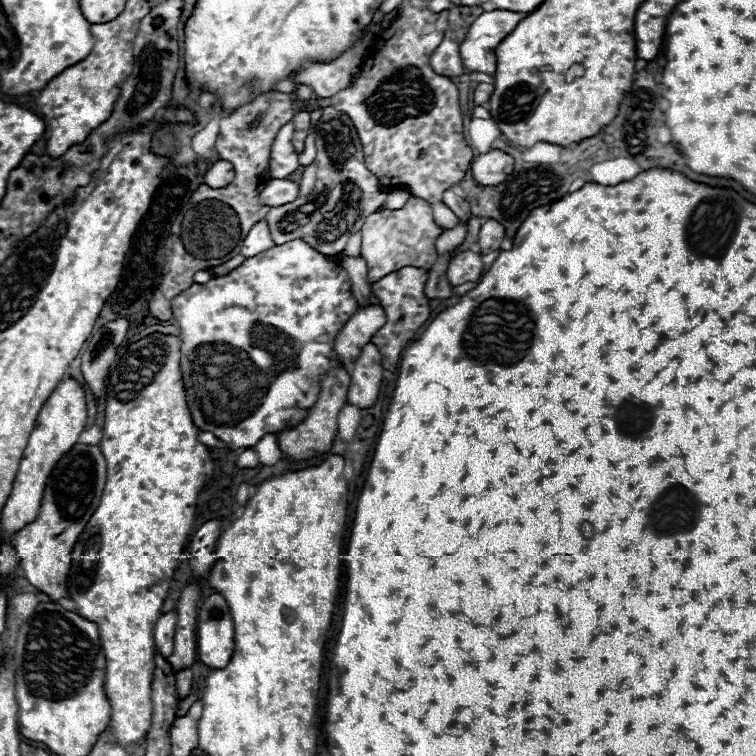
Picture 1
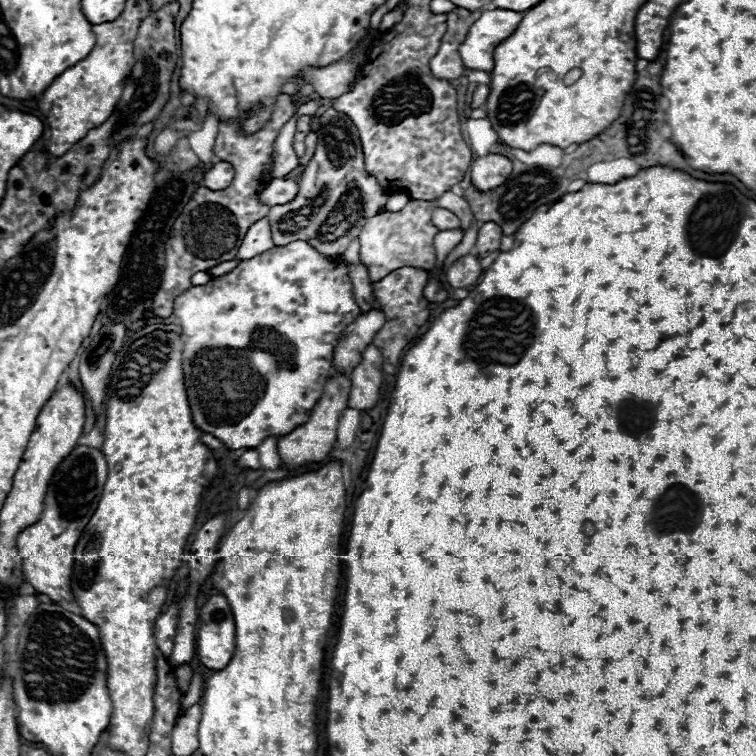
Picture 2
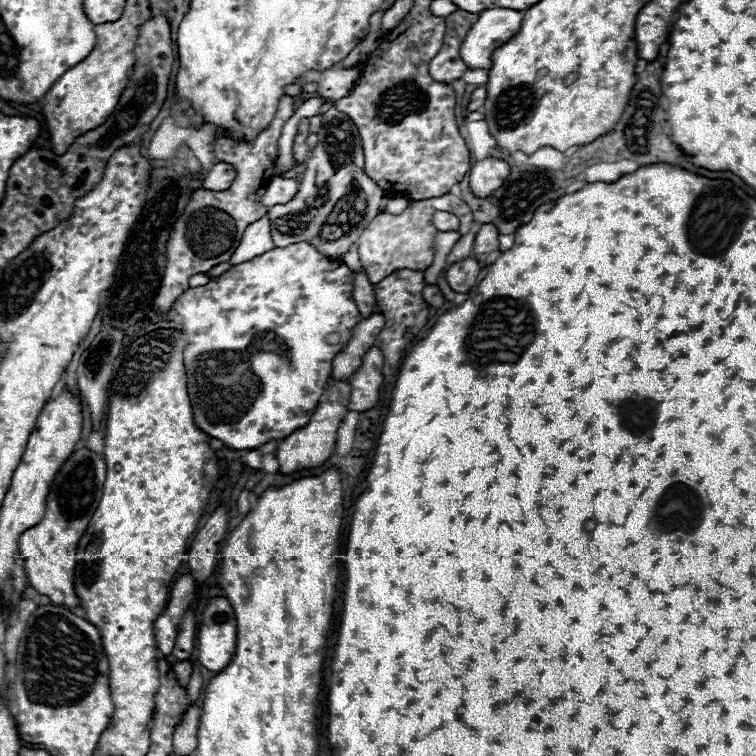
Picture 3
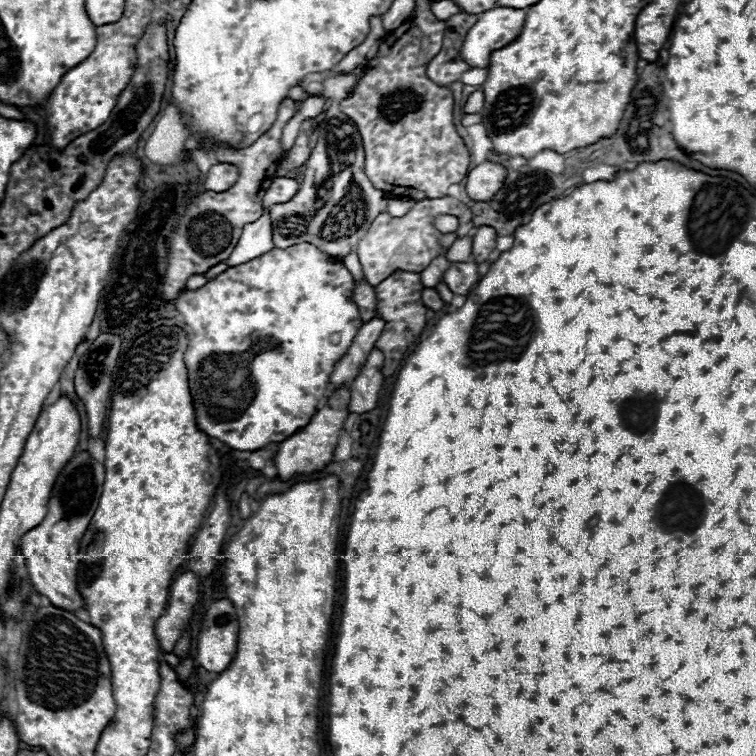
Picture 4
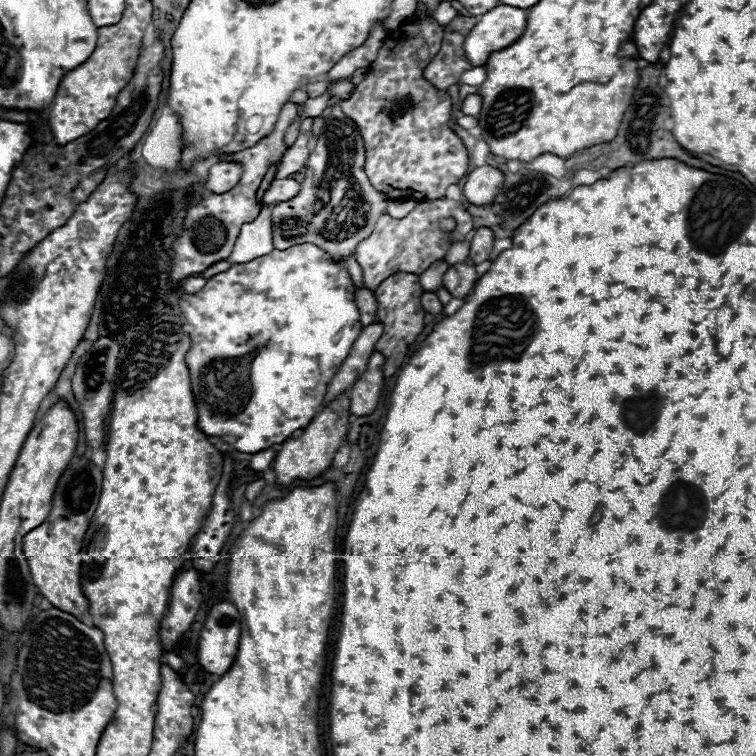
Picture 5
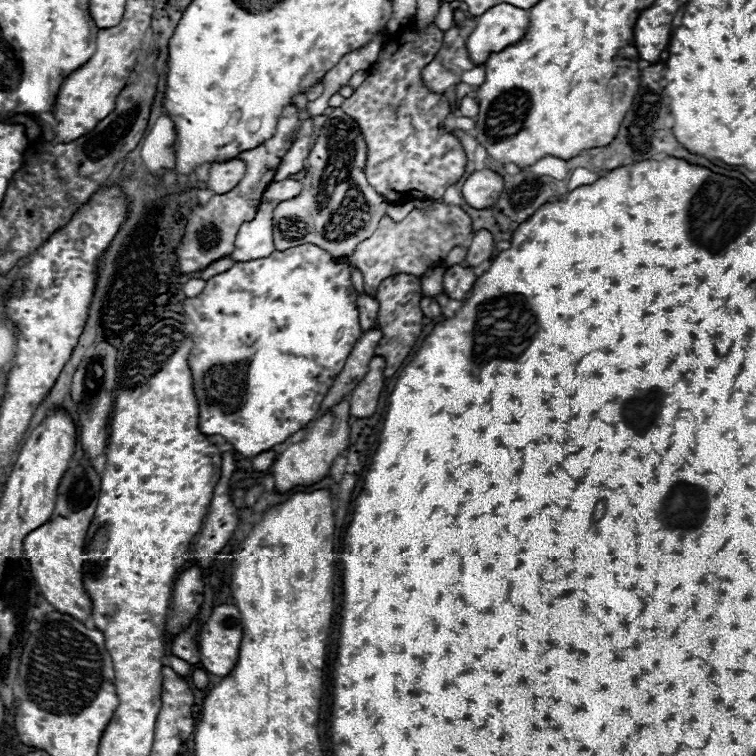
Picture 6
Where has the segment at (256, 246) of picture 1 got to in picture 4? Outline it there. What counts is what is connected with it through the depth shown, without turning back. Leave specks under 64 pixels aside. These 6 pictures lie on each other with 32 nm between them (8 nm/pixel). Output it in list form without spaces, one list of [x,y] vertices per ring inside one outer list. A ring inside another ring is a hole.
[[[264,208],[262,216],[254,220],[252,224],[246,224],[242,228],[240,240],[232,252],[232,256],[226,260],[230,266],[250,262],[274,248],[272,242],[272,222],[270,222],[270,208]]]

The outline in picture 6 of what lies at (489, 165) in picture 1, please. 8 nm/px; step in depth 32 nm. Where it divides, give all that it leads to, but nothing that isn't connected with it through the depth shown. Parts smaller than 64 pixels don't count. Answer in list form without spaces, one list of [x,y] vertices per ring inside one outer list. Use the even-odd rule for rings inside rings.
[[[484,168],[480,172],[474,172],[462,186],[462,196],[466,200],[468,206],[476,208],[476,210],[484,210],[484,208],[492,208],[496,204],[496,200],[500,198],[502,192],[502,178]]]

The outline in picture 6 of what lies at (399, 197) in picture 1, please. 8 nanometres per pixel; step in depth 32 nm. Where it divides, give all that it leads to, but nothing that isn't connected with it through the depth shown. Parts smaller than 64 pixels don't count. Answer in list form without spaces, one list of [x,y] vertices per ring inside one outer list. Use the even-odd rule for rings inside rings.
[[[406,202],[406,204],[390,204],[386,216],[392,218],[394,222],[400,222],[400,220],[404,220],[412,210],[414,210],[414,206],[412,206],[410,202]]]

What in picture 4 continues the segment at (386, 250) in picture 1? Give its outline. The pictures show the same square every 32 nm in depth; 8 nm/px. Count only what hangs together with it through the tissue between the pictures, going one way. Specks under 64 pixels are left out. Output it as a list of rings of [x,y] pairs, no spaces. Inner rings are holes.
[[[448,196],[436,198],[436,200],[420,200],[402,218],[392,218],[388,214],[380,214],[376,218],[376,224],[372,224],[372,232],[368,232],[368,236],[364,236],[364,240],[360,240],[360,244],[356,248],[358,260],[364,270],[364,280],[372,288],[376,288],[384,278],[388,278],[396,270],[418,272],[418,274],[422,270],[426,270],[436,256],[444,254],[444,250],[440,248],[442,232],[436,230],[436,226],[434,226],[434,218],[440,214],[452,214],[462,220],[462,230],[456,230],[456,238],[464,238],[474,230],[470,208],[464,206],[460,200],[454,200]]]

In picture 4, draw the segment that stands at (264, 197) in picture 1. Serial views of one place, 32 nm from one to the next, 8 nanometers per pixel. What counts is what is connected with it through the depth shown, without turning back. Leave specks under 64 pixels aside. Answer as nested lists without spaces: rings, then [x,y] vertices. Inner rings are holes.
[[[274,178],[270,188],[266,190],[264,198],[262,198],[262,204],[268,208],[268,206],[274,206],[274,204],[280,204],[280,202],[288,202],[292,200],[300,190],[300,184],[292,178]]]

